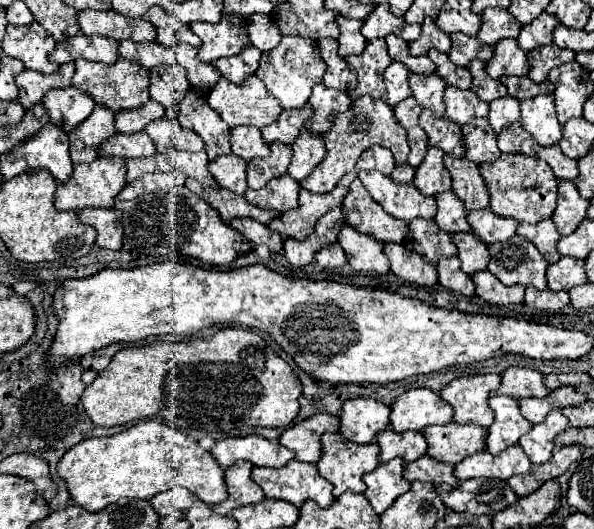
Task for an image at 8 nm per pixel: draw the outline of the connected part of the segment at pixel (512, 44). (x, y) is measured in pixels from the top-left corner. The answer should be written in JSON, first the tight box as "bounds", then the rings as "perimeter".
{"bounds":[486,39,528,79],"perimeter":[[[500,39],[494,45],[494,57],[486,65],[486,73],[492,79],[500,79],[504,75],[526,75],[528,73],[528,61],[526,53],[518,47],[516,39]]]}

